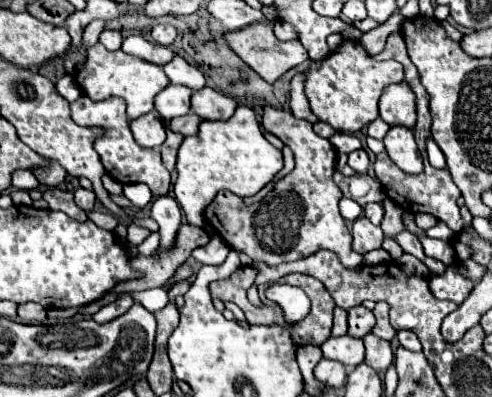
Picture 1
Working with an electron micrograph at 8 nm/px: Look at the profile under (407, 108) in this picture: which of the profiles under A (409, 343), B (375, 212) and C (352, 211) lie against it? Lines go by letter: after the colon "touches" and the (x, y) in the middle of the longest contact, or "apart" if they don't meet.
A: apart
B: apart
C: apart

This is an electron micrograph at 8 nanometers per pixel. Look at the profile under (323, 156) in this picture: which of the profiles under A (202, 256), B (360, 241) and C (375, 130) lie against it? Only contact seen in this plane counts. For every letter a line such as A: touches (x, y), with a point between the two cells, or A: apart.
A: touches (224, 240)
B: touches (351, 244)
C: apart

